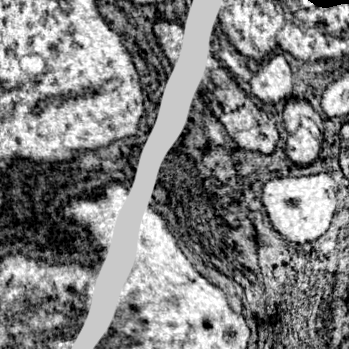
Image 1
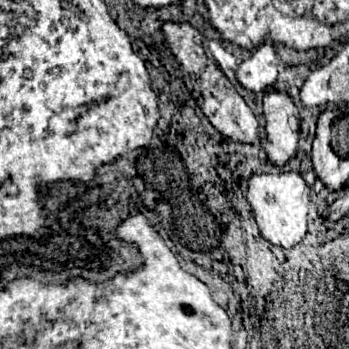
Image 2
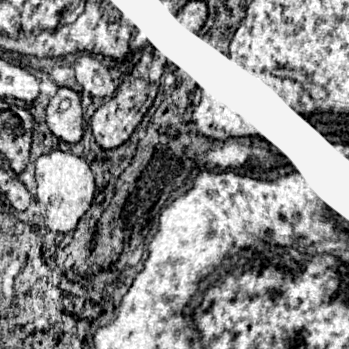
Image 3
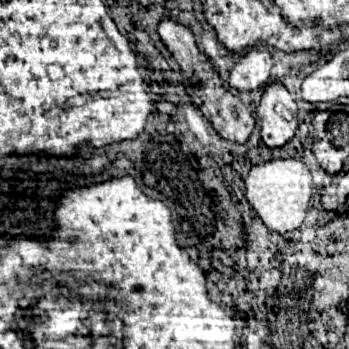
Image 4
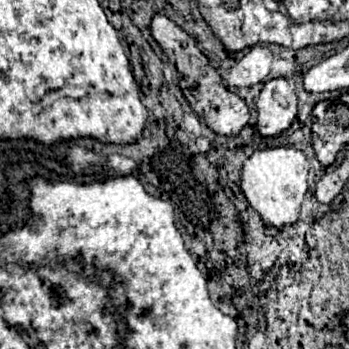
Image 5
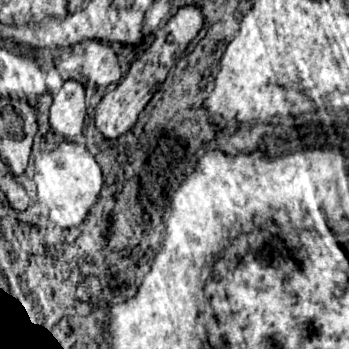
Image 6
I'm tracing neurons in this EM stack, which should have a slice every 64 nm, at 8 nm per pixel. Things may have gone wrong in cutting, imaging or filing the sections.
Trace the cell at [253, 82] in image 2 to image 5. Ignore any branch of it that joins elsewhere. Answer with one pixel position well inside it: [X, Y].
[252, 69]

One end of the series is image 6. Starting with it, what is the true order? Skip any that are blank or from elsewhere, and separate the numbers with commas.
6, 3, 5, 4, 1, 2

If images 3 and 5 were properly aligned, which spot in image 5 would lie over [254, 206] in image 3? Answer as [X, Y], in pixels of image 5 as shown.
[84, 202]

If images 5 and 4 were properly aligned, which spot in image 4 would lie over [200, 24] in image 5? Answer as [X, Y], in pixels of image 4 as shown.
[198, 21]

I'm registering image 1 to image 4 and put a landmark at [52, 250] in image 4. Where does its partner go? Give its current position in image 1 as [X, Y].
[45, 247]

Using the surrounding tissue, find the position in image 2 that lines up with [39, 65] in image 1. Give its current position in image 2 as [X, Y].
[62, 71]

